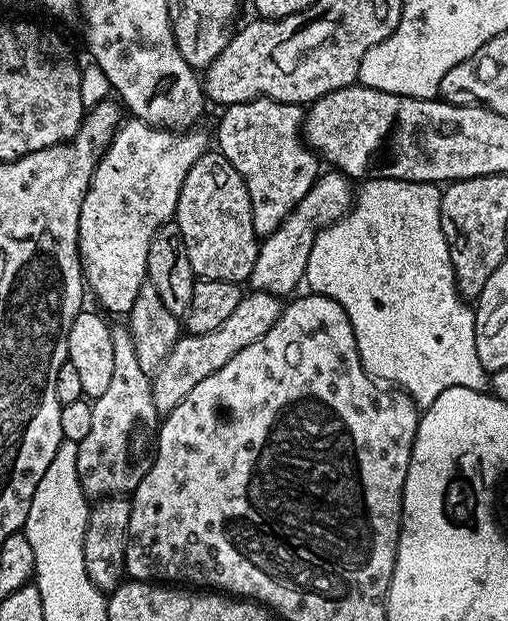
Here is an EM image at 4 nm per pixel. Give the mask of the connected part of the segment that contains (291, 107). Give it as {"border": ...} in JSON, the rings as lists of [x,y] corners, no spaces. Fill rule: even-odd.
{"border":[[[255,98],[249,102],[239,102],[233,106],[223,107],[222,113],[224,114],[220,118],[220,123],[216,126],[216,138],[214,134],[214,142],[218,145],[219,153],[226,156],[226,160],[235,170],[244,177],[244,183],[246,184],[246,192],[250,192],[250,204],[252,205],[252,219],[254,220],[254,232],[258,236],[267,236],[274,232],[278,228],[278,224],[282,224],[286,220],[286,216],[290,216],[290,212],[298,205],[306,196],[306,192],[310,192],[310,188],[315,184],[318,175],[322,170],[322,162],[319,157],[309,148],[307,142],[302,140],[302,127],[304,124],[304,115],[306,113],[303,105],[294,102],[279,102],[273,98]]]}

